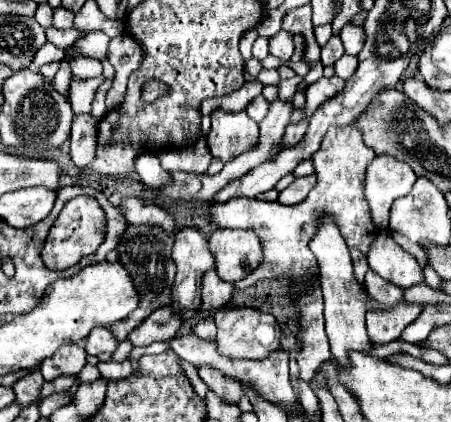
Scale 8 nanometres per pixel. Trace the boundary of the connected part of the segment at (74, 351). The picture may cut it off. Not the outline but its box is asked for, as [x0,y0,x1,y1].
[40,344,86,380]

